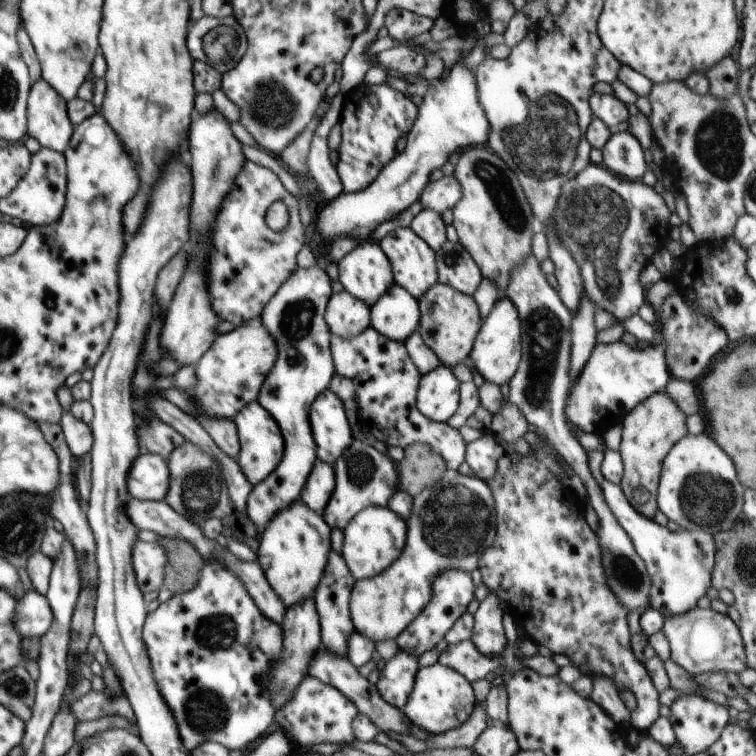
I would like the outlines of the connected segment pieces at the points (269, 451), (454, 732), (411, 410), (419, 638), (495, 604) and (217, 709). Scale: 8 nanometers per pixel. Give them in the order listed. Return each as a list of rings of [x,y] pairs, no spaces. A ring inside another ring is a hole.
[[[256,400],[247,404],[233,418],[237,426],[240,450],[236,458],[242,474],[254,486],[270,476],[280,464],[285,451],[285,442],[275,418]]]
[[[478,701],[474,704],[474,710],[470,718],[457,729],[447,730],[445,733],[432,735],[426,738],[429,749],[433,748],[470,748],[472,750],[477,738],[488,726],[486,724],[486,711],[484,706],[479,706]]]
[[[370,326],[352,338],[333,334],[330,348],[335,373],[354,383],[362,427],[388,448],[400,446],[405,449],[414,443],[429,444],[442,455],[448,470],[458,471],[465,461],[466,443],[458,429],[447,422],[426,418],[418,410],[417,392],[422,374],[402,341],[390,340]]]
[[[443,569],[432,577],[432,596],[424,610],[397,636],[396,642],[402,651],[419,658],[442,642],[454,623],[466,612],[474,597],[474,582],[471,573],[460,569]]]
[[[489,592],[473,616],[475,623],[470,638],[474,646],[486,656],[498,657],[505,651],[508,640],[502,625],[503,616],[500,599]]]
[[[205,561],[202,570],[199,572],[197,585],[187,593],[173,594],[170,600],[160,603],[158,608],[147,618],[146,624],[142,626],[142,641],[146,642],[146,652],[150,658],[155,681],[158,683],[160,694],[164,698],[168,708],[172,711],[174,720],[177,721],[177,729],[186,749],[191,752],[205,742],[220,743],[230,750],[243,751],[248,744],[260,738],[260,734],[270,726],[275,708],[269,700],[269,695],[263,684],[263,676],[270,670],[271,665],[280,656],[283,647],[283,628],[272,619],[266,618],[256,603],[250,598],[243,582],[236,578],[227,568],[224,568],[218,561]]]

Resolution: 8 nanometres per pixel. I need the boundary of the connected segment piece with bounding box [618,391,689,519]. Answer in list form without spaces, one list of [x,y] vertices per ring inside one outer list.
[[[664,391],[652,394],[636,405],[626,416],[621,436],[621,445],[618,452],[623,460],[623,477],[621,489],[630,504],[639,510],[645,517],[654,518],[659,492],[659,480],[664,459],[670,449],[686,435],[687,414]]]

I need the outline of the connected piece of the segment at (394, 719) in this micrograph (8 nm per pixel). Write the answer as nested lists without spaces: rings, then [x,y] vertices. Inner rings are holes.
[[[323,646],[319,649],[312,659],[309,666],[310,677],[319,678],[322,682],[334,686],[344,696],[351,700],[360,713],[365,714],[376,726],[379,731],[387,733],[389,730],[400,734],[409,734],[411,722],[404,714],[403,709],[392,706],[385,701],[378,692],[377,686],[371,684],[367,678],[360,676],[358,670],[346,660],[346,658],[336,658],[336,655],[329,653]]]

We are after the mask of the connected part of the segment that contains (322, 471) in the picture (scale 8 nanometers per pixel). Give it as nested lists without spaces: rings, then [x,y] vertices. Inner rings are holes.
[[[317,459],[302,489],[300,500],[316,514],[323,515],[335,486],[333,465]]]

